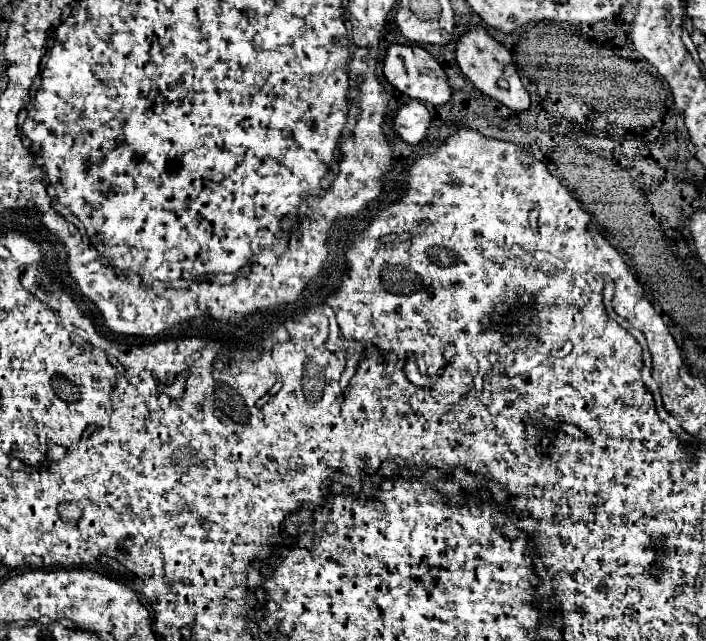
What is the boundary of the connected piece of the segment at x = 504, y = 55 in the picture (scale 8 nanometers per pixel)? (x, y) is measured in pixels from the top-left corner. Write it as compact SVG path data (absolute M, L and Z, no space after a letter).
M480 24L472 26L460 36L460 40L456 44L456 62L458 62L460 70L468 76L468 80L486 96L506 104L510 110L516 110L516 112L524 112L530 108L530 96L520 82L516 66L512 64L512 54L504 48L504 44L494 40L484 30L484 26L480 26Z

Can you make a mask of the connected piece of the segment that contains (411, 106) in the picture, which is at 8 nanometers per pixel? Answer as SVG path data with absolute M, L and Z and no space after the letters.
M410 100L398 106L394 114L394 132L406 144L418 144L430 126L430 114L426 106L418 100Z

